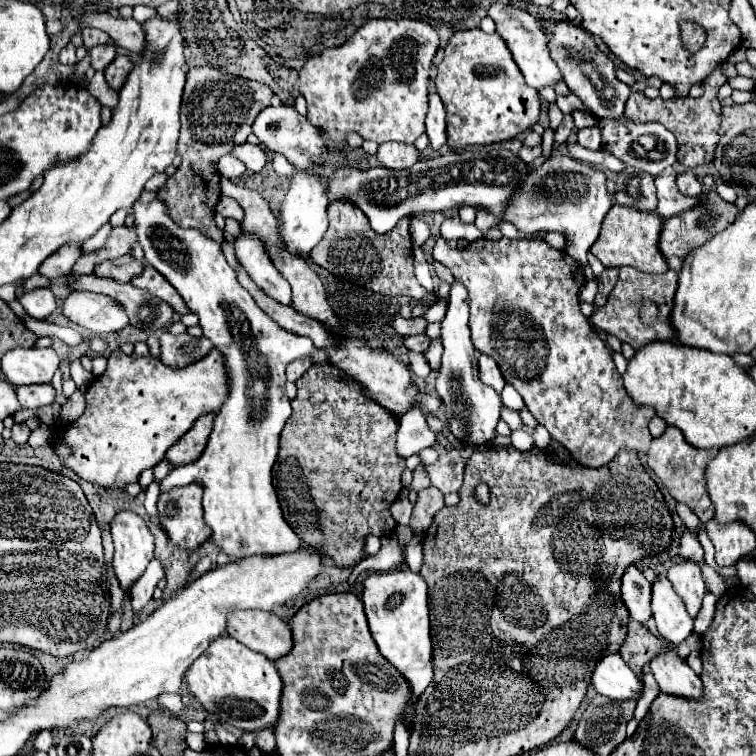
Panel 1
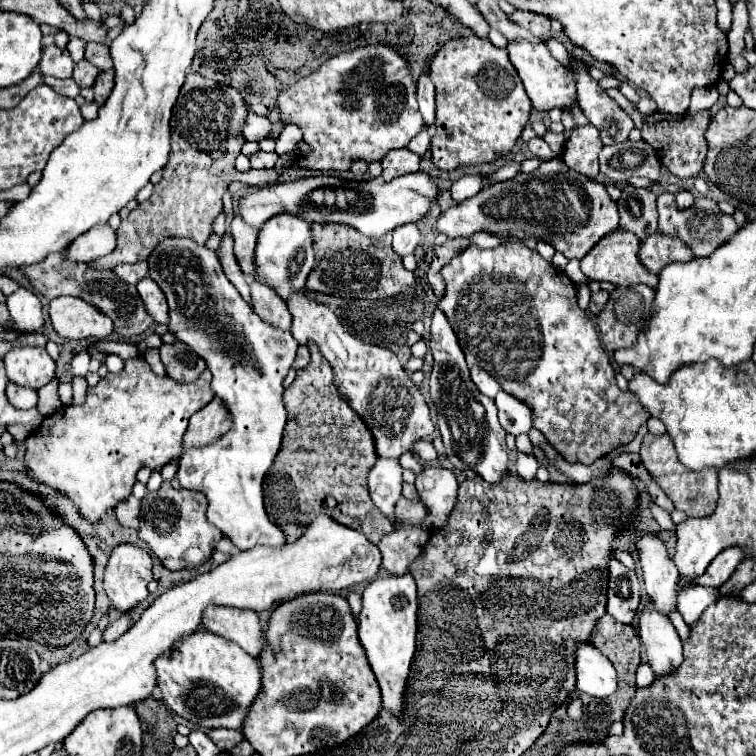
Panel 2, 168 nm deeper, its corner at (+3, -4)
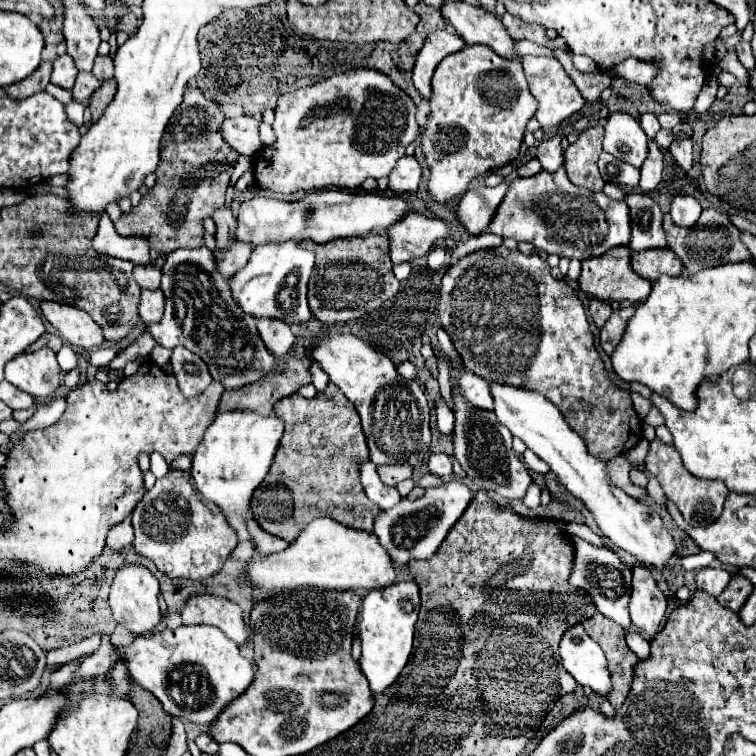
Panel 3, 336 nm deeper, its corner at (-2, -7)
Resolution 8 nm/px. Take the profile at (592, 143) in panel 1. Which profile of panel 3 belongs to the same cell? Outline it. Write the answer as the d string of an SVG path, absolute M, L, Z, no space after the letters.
M593 125L579 135L579 141L565 151L565 171L569 181L589 191L603 191L605 181L597 169L597 157L603 151L603 125Z

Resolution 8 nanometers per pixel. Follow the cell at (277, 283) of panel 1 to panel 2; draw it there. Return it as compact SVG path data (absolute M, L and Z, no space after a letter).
M252 280L250 282L250 292L252 292L252 302L254 302L254 312L268 324L278 326L282 330L288 330L292 324L292 316L286 308L286 302L272 292L270 286L264 286L262 282Z

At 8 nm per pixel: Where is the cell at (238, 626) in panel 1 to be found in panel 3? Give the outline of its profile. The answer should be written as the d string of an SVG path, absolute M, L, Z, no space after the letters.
M193 593L181 609L183 625L213 625L219 627L237 645L247 643L247 629L243 623L241 607L225 597L209 593Z

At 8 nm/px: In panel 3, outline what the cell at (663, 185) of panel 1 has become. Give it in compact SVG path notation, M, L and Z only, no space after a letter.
M709 209L703 213L703 217L699 219L699 223L695 227L697 229L677 227L675 223L671 223L669 213L663 217L663 229L665 229L667 245L681 259L681 263L685 267L685 275L693 275L705 267L717 267L717 265L735 263L735 261L753 261L751 253L747 251L747 247L739 239L741 231L729 221L727 215Z

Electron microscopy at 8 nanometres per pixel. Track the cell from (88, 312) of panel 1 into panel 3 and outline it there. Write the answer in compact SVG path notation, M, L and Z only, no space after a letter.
M41 301L41 311L45 319L57 329L59 337L63 337L75 347L91 351L105 341L99 325L93 323L93 319L81 309L55 301Z

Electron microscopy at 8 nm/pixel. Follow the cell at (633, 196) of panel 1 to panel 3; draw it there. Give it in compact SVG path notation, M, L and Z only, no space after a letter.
M631 193L625 197L625 203L631 209L631 251L645 249L665 249L665 233L661 227L661 209L645 193Z

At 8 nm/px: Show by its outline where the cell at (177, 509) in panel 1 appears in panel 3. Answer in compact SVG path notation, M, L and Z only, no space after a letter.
M169 469L163 479L157 479L131 513L135 529L133 547L141 557L147 557L167 577L207 579L221 571L231 551L237 547L237 533L223 517L221 509L197 493L189 473Z

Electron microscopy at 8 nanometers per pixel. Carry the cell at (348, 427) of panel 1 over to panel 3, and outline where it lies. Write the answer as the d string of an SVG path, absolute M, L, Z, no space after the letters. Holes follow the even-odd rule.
M329 383L327 391L317 395L315 399L305 399L295 393L277 401L273 411L285 423L285 431L273 457L273 467L269 469L263 485L259 485L255 489L255 495L251 497L251 513L253 519L261 525L261 529L291 543L313 519L325 517L325 513L329 513L331 519L339 521L345 527L373 531L373 517L379 513L379 509L369 503L359 483L357 461L367 461L369 449L361 431L359 413L353 409L353 403L349 403L347 397L343 397L337 385ZM321 489L325 489L325 505L319 507L319 495L323 495Z

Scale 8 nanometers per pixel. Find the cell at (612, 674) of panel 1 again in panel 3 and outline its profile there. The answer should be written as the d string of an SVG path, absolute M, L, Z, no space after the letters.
M583 625L569 627L559 643L559 655L567 673L579 683L593 689L597 695L609 693L609 669L601 647L585 633Z

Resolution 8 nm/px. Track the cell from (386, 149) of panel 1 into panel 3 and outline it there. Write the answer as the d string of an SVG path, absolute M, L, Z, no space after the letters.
M403 155L389 175L389 189L397 195L417 193L421 183L421 167L415 157Z

